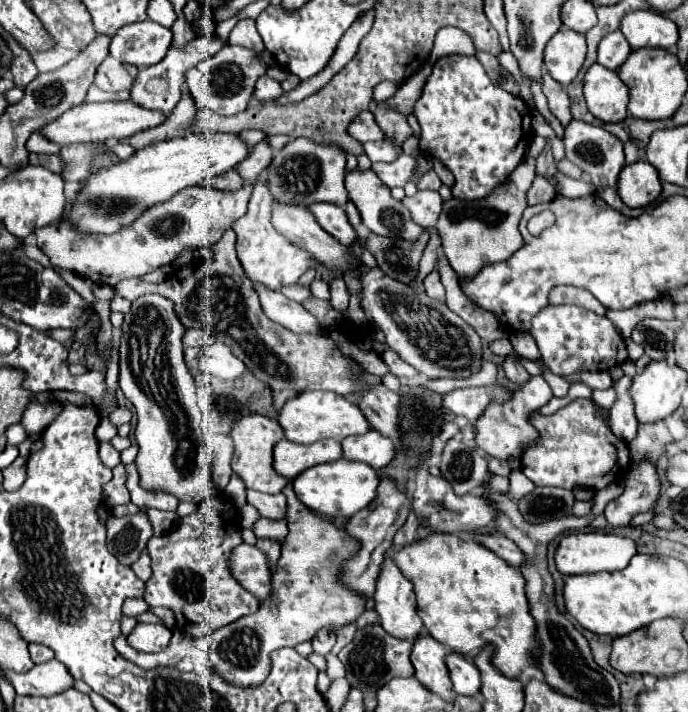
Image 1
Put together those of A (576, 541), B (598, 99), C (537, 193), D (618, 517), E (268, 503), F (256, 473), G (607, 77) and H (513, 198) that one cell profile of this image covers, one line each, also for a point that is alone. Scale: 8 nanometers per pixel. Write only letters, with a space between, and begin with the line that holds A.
A
B G
C
D
E
F
H

